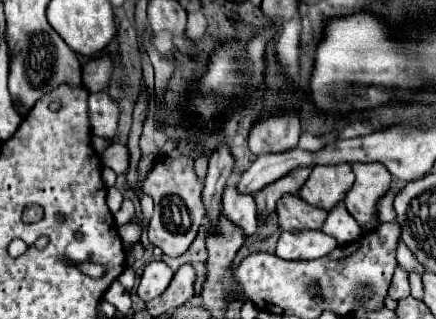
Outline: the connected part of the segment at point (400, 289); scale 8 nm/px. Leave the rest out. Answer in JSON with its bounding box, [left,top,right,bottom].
[389,268,409,300]

